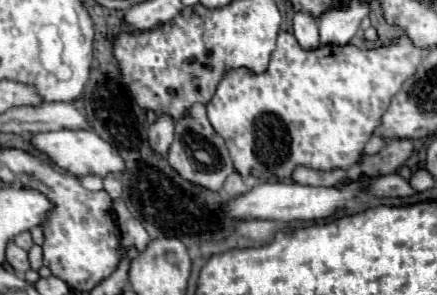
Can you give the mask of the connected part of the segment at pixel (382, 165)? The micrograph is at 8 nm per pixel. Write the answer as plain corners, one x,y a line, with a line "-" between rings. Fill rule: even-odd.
393,140
387,142
375,156
367,156
361,162
361,174
367,178
379,178
387,174
395,174
409,158
413,156
413,142
411,140

